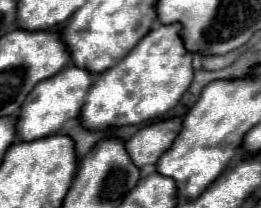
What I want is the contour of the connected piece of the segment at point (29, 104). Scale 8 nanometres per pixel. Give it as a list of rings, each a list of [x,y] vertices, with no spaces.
[[[67,65],[63,71],[59,71],[51,79],[41,81],[31,91],[31,95],[25,99],[25,103],[21,107],[19,121],[17,121],[19,139],[33,141],[33,139],[41,139],[41,137],[57,133],[67,119],[77,117],[77,111],[81,111],[81,103],[85,103],[85,91],[89,91],[91,83],[93,83],[93,75],[89,75],[89,71],[81,71],[81,67],[73,67],[73,65]]]

